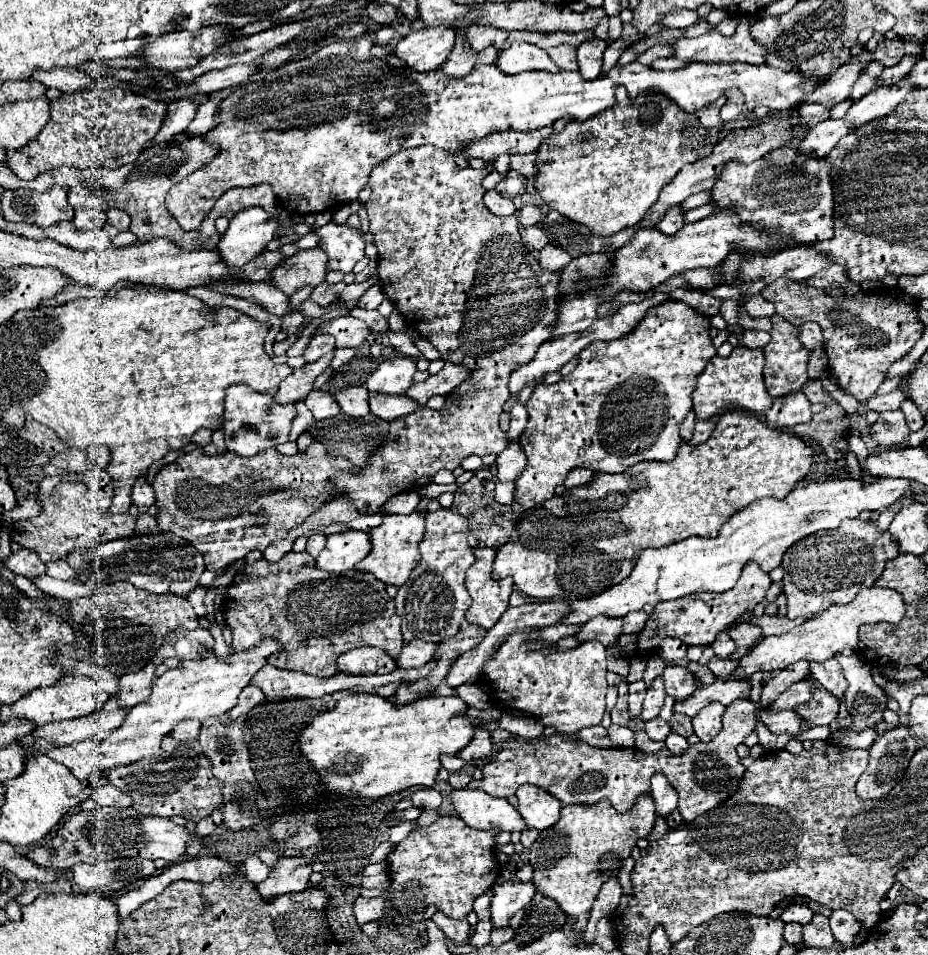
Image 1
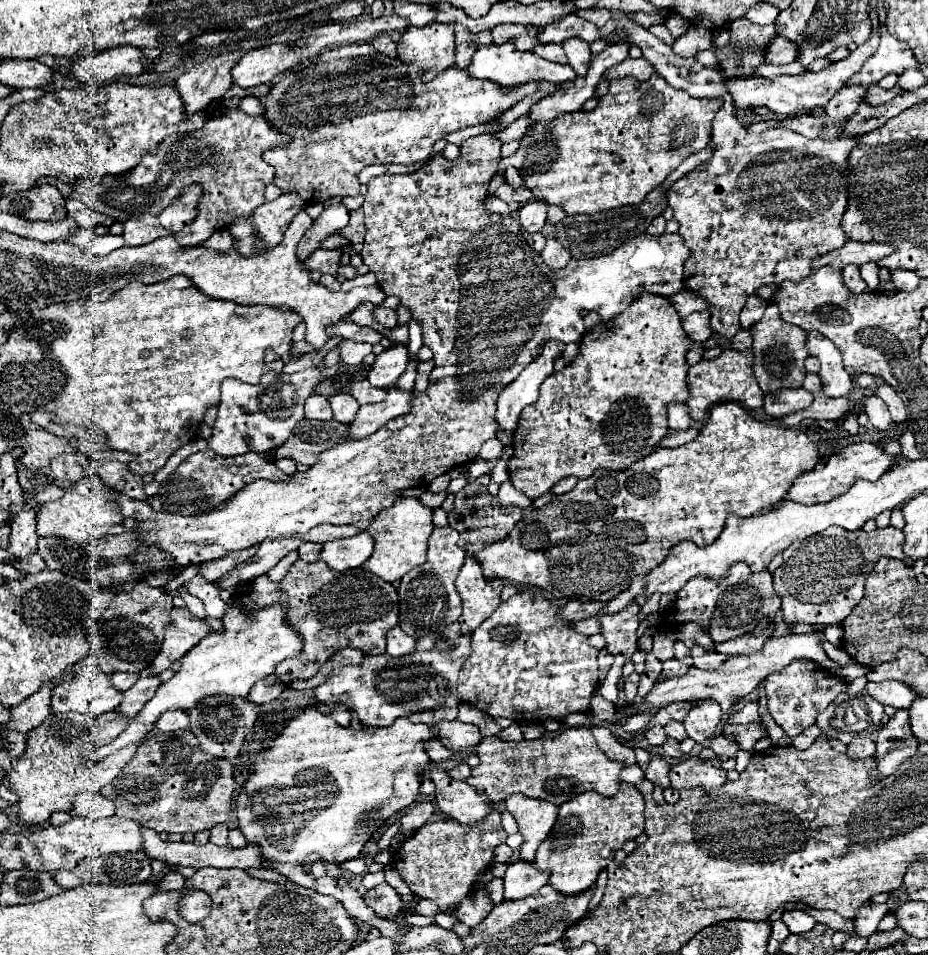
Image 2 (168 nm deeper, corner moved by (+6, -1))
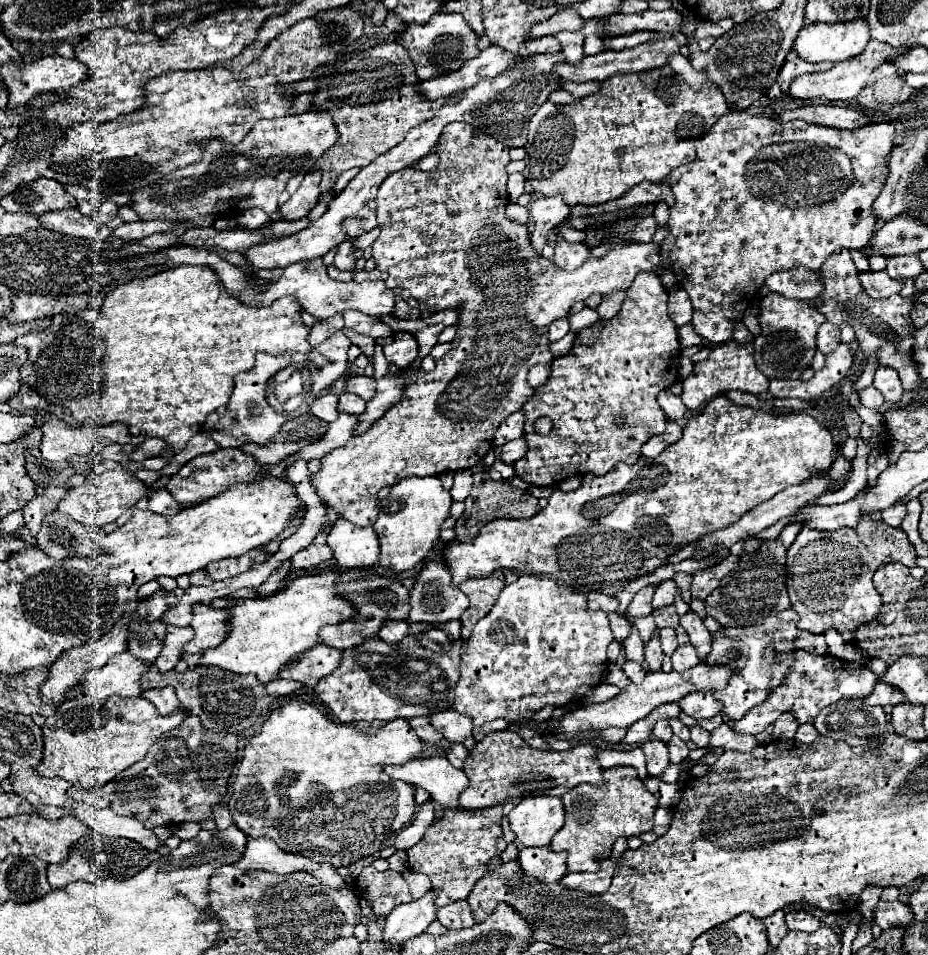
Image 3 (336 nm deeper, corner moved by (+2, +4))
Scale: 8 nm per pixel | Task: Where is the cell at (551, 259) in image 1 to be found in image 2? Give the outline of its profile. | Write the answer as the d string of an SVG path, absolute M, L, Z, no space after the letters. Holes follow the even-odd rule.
M547 240L545 248L541 252L541 258L549 268L557 270L557 268L565 268L567 266L567 262L571 260L571 254L557 240Z

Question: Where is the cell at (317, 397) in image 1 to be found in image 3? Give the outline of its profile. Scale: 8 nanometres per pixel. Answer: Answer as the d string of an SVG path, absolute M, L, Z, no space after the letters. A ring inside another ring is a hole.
M323 395L323 397L315 399L313 405L311 405L311 413L315 417L327 421L327 423L335 421L339 417L339 413L337 413L337 395Z

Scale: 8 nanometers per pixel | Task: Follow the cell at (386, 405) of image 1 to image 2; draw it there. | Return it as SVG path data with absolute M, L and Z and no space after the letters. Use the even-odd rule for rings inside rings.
M359 380L351 388L351 396L359 404L377 404L377 402L383 402L383 396L385 394L383 394L381 388L373 388L367 380Z

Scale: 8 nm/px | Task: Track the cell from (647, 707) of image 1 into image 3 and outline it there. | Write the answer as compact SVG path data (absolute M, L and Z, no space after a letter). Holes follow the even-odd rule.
M655 629L653 637L649 639L647 647L645 647L645 661L649 665L649 671L659 671L661 669L661 663L663 663L663 649L659 645L659 629Z

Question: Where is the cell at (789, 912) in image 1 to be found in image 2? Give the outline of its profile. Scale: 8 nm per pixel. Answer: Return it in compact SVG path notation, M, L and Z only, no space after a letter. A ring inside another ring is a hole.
M789 910L789 912L783 914L781 920L787 924L787 928L789 928L791 934L809 932L815 926L815 920L807 912L803 912L803 910Z

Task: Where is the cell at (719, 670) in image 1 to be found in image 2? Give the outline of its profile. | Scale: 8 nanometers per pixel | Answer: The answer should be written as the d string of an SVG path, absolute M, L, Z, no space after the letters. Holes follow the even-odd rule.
M693 646L691 648L691 658L693 658L693 666L701 668L701 670L717 670L727 660L725 654L711 652L703 646Z

